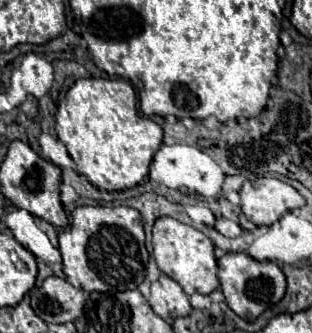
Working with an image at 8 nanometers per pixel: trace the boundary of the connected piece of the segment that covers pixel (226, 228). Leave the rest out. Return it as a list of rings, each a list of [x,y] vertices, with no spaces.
[[[217,218],[215,230],[219,230],[223,236],[229,236],[229,238],[243,234],[243,228],[237,222],[231,222],[231,220],[225,220],[225,218]]]

